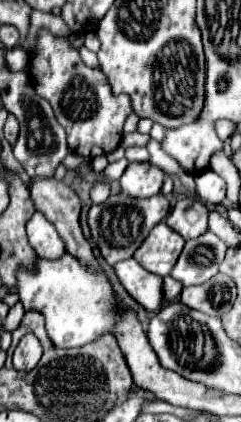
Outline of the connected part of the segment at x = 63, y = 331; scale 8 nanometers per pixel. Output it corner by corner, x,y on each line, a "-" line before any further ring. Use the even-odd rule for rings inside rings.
65,253
57,261
39,259
37,269
33,273
29,273
27,269
19,269
17,281
19,281
17,293
21,297
21,305
25,309
43,313
47,335
55,347
59,347
59,349
81,347
85,343
91,343
105,331
109,331
109,287
105,287
105,283
101,283
101,279
93,279
93,275
89,275
89,271
81,271
81,265
77,263
77,259
69,257
69,253

